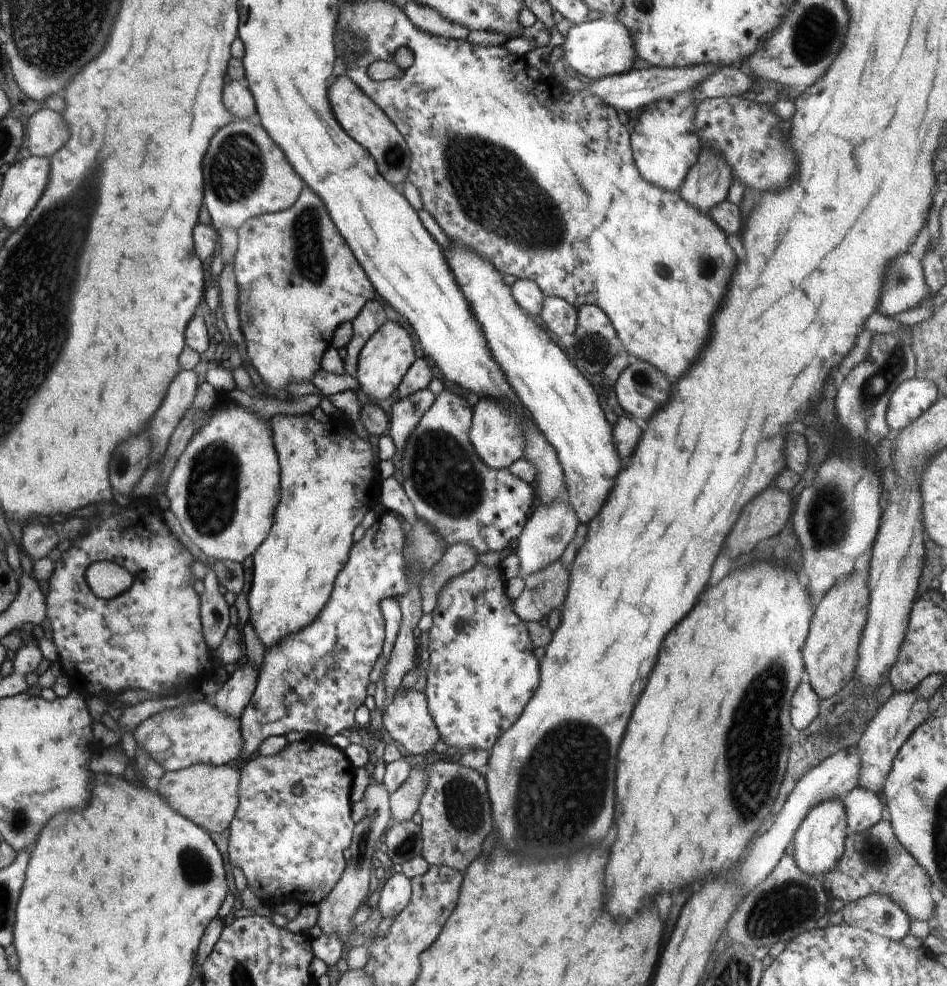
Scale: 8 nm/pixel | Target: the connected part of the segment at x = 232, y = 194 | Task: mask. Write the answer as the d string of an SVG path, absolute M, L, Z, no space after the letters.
M230 122L218 130L204 156L202 170L204 206L216 230L223 226L233 226L237 230L249 218L289 209L305 187L266 130L250 122Z

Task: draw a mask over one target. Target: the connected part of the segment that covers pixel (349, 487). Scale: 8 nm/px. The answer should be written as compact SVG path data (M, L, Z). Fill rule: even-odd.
M305 413L300 416L283 416L276 415L270 418L271 429L273 434L274 446L276 454L281 466L281 481L280 481L280 500L276 510L274 511L274 520L272 523L272 530L264 539L264 542L254 551L253 558L253 579L251 589L247 596L250 608L249 622L255 628L255 633L258 633L259 640L263 642L265 648L270 648L272 645L277 646L281 638L288 637L290 633L297 633L299 630L308 626L321 610L325 607L330 593L333 591L333 584L338 576L338 573L344 568L349 559L349 552L352 545L355 543L352 539L352 532L358 524L362 522L364 515L374 508L376 503L375 495L379 495L377 491L380 487L380 474L374 459L374 449L369 441L362 439L354 430L348 434L342 430L338 434L334 429L332 422L326 424L317 421L310 413Z

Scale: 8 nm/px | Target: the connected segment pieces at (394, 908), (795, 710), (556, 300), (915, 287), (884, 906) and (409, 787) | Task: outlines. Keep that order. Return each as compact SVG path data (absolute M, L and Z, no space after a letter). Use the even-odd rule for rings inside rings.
M394 873L374 899L383 918L394 918L408 906L411 899L411 880L404 873Z
M801 682L792 697L790 718L793 728L804 730L818 716L819 696L809 682Z
M546 297L540 318L556 336L561 336L566 342L570 342L577 325L577 309L567 300L560 297Z
M906 253L902 260L894 260L886 268L876 311L886 316L896 316L904 310L924 305L930 294L921 261Z
M868 895L846 903L842 914L844 923L869 930L893 941L900 941L909 934L909 916L884 895Z
M416 760L408 778L389 794L389 809L393 822L410 821L419 810L419 802L427 789L427 774L423 769L424 761Z

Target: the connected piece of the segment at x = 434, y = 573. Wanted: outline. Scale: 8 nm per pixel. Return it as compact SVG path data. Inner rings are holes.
M456 543L446 548L441 560L421 580L421 609L424 615L430 615L436 608L442 587L450 579L472 570L477 558L475 552L464 543Z

